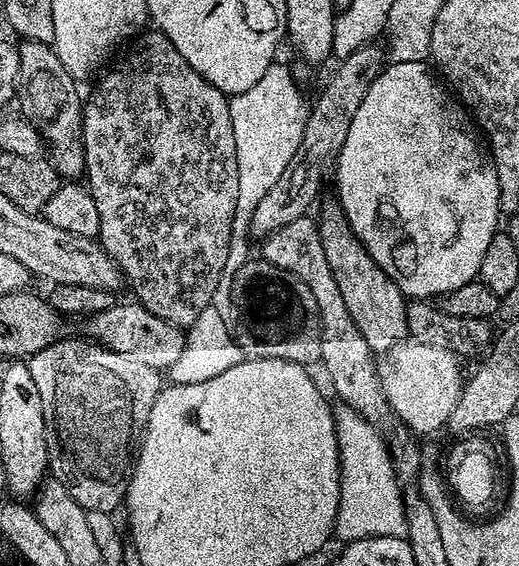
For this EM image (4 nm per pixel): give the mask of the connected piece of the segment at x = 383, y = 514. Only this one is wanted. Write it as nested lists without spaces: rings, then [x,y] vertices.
[[[341,407],[336,410],[335,416],[337,418],[337,442],[339,443],[339,455],[341,456],[341,490],[339,491],[339,511],[337,518],[333,524],[333,532],[336,540],[341,540],[341,543],[348,543],[350,541],[358,541],[359,539],[367,539],[368,537],[396,537],[404,534],[405,531],[405,499],[403,496],[402,482],[397,479],[397,472],[393,469],[393,458],[389,454],[389,446],[386,438],[381,437],[382,430],[378,426],[370,423],[366,417],[359,415],[353,409],[348,407]]]

